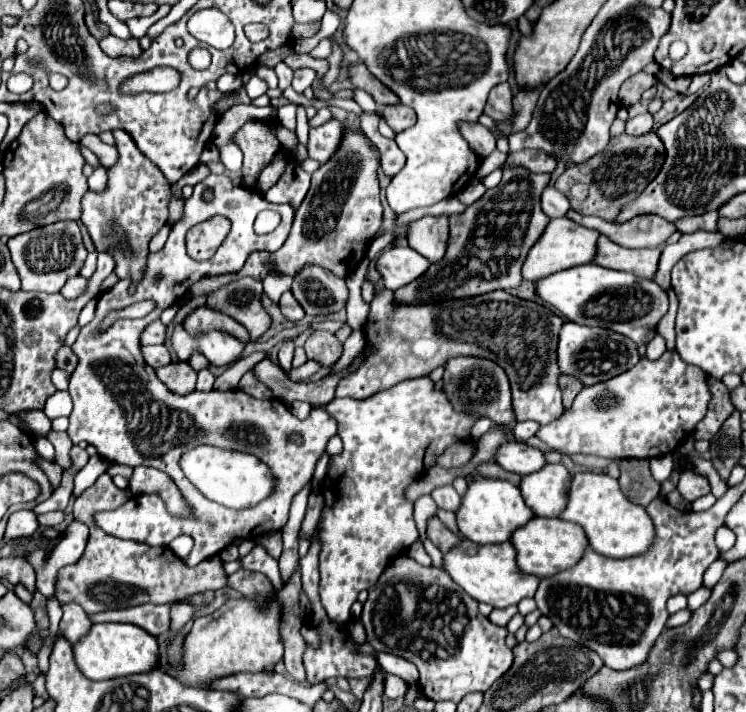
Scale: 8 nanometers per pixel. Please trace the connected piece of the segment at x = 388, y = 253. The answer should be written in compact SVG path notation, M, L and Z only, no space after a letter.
M392 246L384 250L378 260L378 270L384 278L384 284L392 292L422 276L428 270L428 266L430 260L408 246Z

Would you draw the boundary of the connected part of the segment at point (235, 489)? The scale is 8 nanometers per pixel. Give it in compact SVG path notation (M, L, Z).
M200 444L184 452L180 458L180 468L208 500L214 500L226 508L252 508L266 500L272 494L272 488L276 488L276 476L272 476L272 470L268 464L260 462L260 458L248 452L216 448L210 444Z

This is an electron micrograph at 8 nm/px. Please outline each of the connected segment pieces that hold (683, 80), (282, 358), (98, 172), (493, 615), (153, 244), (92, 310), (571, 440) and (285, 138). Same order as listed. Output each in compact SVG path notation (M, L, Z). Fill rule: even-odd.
M658 66L658 72L656 72L656 78L664 84L664 86L668 86L670 90L674 90L674 92L686 92L688 90L688 86L690 86L690 76L676 76L676 74L672 74L670 70L666 70L666 68L662 68L662 66Z
M284 342L280 346L280 352L278 352L278 362L280 366L290 372L290 364L292 364L292 356L294 356L294 342Z
M96 168L96 170L92 172L88 184L90 184L90 190L92 190L92 192L104 192L104 186L108 184L108 182L106 182L106 170L104 170L104 168Z
M508 606L508 608L502 608L502 610L496 610L496 608L494 608L494 610L490 612L490 616L488 616L488 618L490 618L490 622L492 622L492 624L506 626L506 624L508 624L508 620L510 620L516 612L518 612L518 610L516 610L516 606Z
M164 224L164 228L160 228L160 232L150 240L150 252L160 250L160 248L164 246L164 242L166 242L168 234L170 234L170 224Z
M94 296L86 304L86 308L82 310L82 314L80 314L80 326L86 326L86 324L90 324L94 320L94 316L96 316L96 304L98 304L98 296Z
M666 350L658 360L642 358L628 372L622 372L612 380L584 386L574 398L574 404L558 420L540 426L536 436L552 450L568 456L594 454L602 458L656 458L672 454L694 432L696 424L706 416L710 400L708 376L700 368L684 364L676 350Z
M278 126L278 132L276 132L276 134L278 134L278 140L282 142L282 146L284 146L286 150L292 150L292 148L296 148L296 144L300 144L294 130L288 130L288 128L284 128L284 126Z

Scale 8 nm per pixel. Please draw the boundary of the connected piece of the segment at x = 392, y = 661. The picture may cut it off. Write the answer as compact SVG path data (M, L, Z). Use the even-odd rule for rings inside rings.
M378 654L378 664L382 668L382 672L388 672L388 674L396 674L400 676L404 682L408 684L416 684L418 682L418 670L412 662L400 658L400 656L394 656L394 654Z

